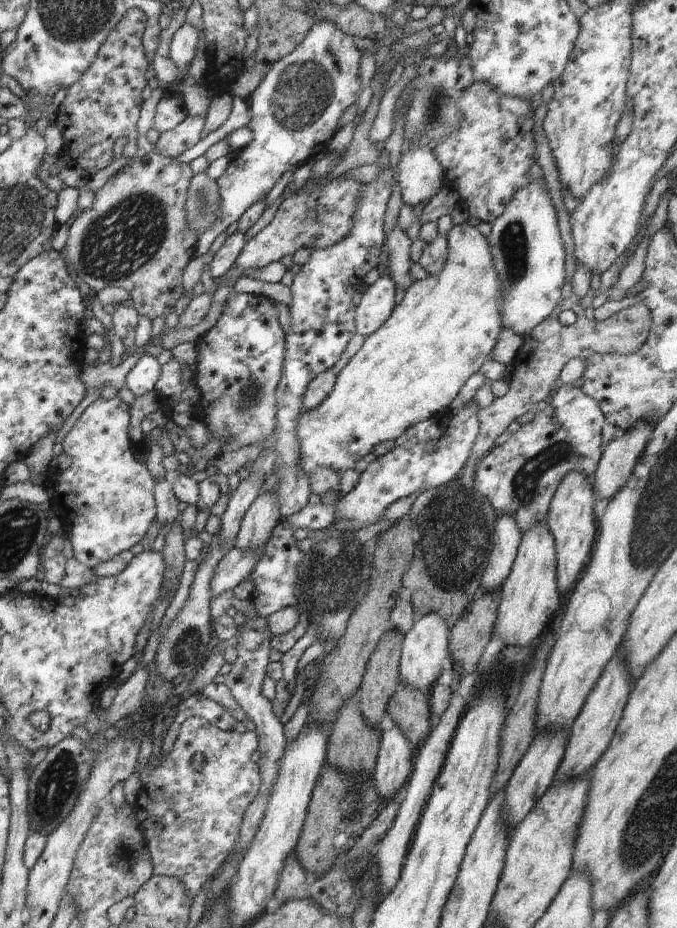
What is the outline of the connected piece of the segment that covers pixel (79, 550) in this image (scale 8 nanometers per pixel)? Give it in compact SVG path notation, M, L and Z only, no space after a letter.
M118 395L112 400L99 398L90 404L61 442L62 454L71 461L68 470L62 472L58 487L46 488L52 497L61 495L68 510L68 522L70 522L68 537L74 549L73 558L92 570L118 557L121 553L130 551L136 544L142 543L142 538L156 520L154 480L146 466L134 459L135 444L128 437L128 428L132 419L130 407Z

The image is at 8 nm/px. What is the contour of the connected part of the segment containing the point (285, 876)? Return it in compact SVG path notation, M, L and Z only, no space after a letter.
M294 852L284 860L284 868L280 873L279 883L275 890L275 897L280 904L286 904L288 900L304 900L309 897L307 874L300 862L296 860Z

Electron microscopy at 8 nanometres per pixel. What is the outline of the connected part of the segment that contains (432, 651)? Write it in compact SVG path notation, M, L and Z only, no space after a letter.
M432 611L428 615L418 617L402 642L399 663L400 681L406 683L409 688L429 692L441 675L441 663L448 658L450 640L451 629L440 614Z

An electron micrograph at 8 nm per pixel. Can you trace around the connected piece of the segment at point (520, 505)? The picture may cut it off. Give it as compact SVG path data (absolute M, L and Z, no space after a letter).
M572 385L556 387L551 397L552 402L542 405L532 422L522 425L505 444L490 450L490 453L482 458L475 471L474 488L490 500L498 516L502 511L513 515L521 534L538 521L547 519L552 498L567 473L578 470L583 474L594 476L604 448L601 431L606 419L598 402L583 394L580 388Z

